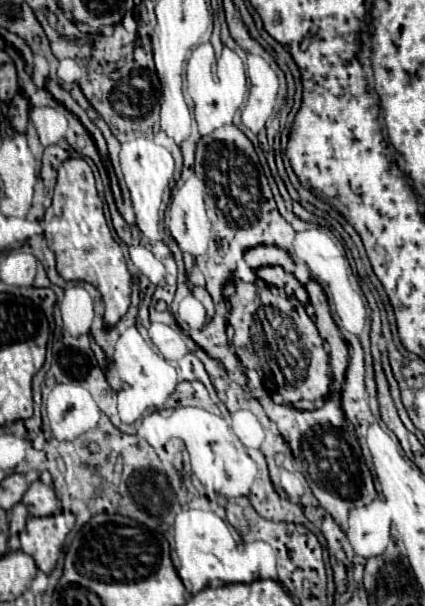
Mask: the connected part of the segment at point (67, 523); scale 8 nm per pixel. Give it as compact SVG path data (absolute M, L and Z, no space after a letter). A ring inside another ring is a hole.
M66 511L47 517L29 517L25 531L19 535L21 551L31 555L45 575L55 569L67 533L73 528L75 520L75 516Z

